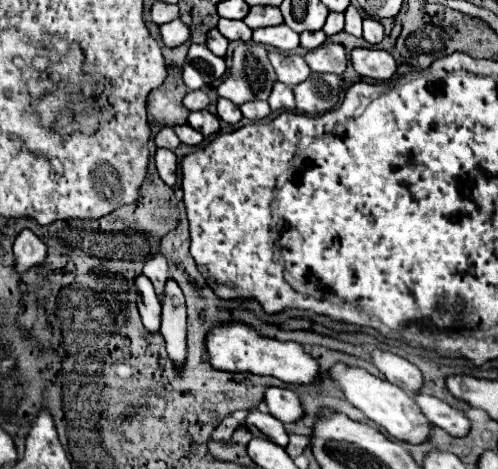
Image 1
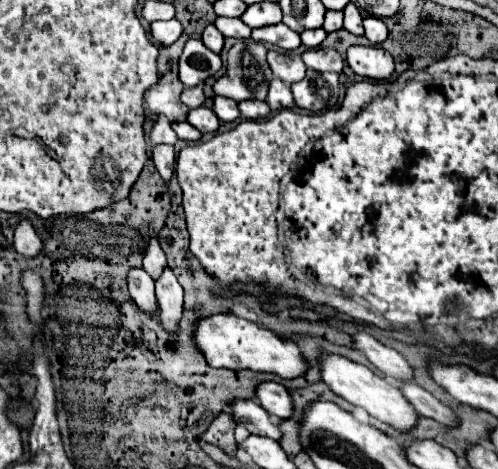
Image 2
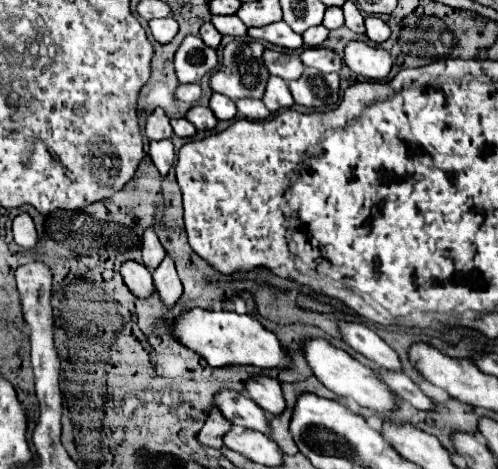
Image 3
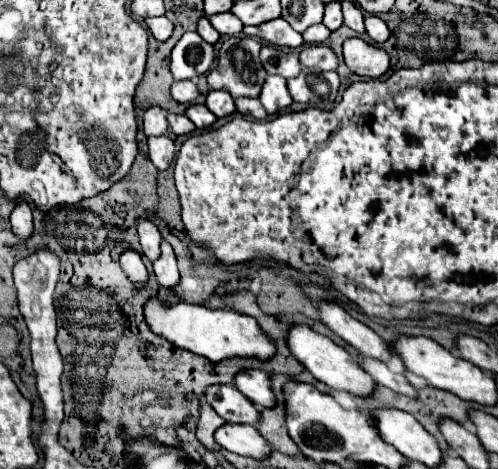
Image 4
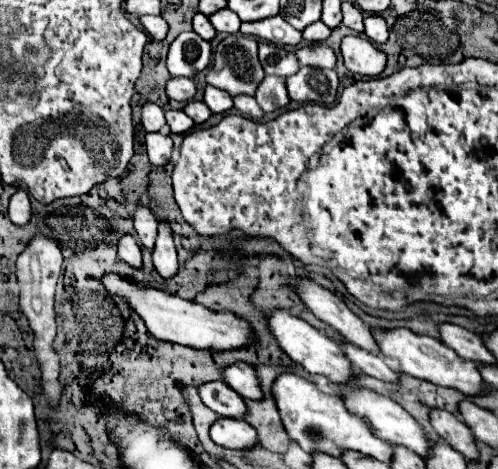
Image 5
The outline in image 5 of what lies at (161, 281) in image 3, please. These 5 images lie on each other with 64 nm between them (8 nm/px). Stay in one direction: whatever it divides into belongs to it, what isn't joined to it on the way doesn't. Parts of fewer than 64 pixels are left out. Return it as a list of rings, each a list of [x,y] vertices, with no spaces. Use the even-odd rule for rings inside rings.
[[[168,222],[160,224],[160,232],[158,232],[158,238],[156,238],[156,248],[152,252],[152,258],[154,258],[156,272],[164,280],[176,276],[176,272],[178,272],[178,256],[176,256],[176,248],[174,248],[174,240],[172,240],[172,232],[170,232]]]

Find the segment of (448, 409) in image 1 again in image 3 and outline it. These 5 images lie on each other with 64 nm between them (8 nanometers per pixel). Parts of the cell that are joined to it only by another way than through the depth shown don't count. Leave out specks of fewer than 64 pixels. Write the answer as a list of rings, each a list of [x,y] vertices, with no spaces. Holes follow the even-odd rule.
[[[380,370],[380,380],[386,382],[402,400],[410,402],[414,408],[424,410],[424,412],[432,412],[436,410],[436,404],[432,398],[428,398],[404,372],[384,372]]]

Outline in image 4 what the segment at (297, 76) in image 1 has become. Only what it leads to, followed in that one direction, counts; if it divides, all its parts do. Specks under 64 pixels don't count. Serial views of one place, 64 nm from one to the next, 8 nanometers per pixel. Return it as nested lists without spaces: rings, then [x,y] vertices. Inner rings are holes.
[[[262,46],[260,60],[262,60],[262,66],[266,68],[268,74],[278,74],[286,80],[296,78],[302,70],[296,50],[278,50],[272,46]]]

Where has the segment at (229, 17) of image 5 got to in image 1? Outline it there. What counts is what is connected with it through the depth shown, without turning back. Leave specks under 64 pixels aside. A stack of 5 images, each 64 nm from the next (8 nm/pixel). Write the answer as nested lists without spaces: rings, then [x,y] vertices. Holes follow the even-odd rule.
[[[220,18],[218,22],[218,30],[224,38],[228,40],[242,40],[242,42],[248,42],[252,38],[252,30],[242,22],[242,20],[226,20],[226,18]]]

